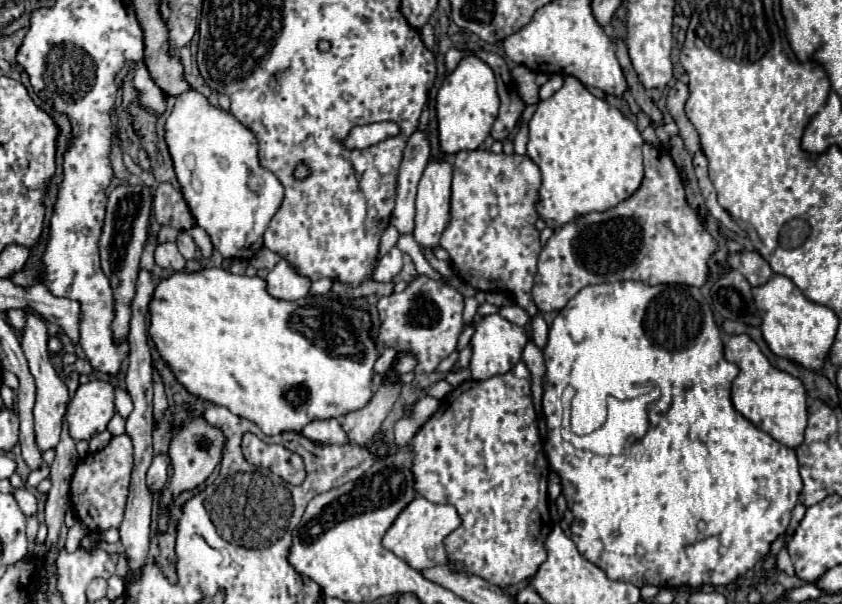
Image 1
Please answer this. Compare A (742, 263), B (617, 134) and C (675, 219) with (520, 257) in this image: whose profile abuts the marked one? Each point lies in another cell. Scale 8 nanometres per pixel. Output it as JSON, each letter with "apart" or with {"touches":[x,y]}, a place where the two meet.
{"A":"apart","B":{"touches":[540,184]},"C":{"touches":[533,281]}}

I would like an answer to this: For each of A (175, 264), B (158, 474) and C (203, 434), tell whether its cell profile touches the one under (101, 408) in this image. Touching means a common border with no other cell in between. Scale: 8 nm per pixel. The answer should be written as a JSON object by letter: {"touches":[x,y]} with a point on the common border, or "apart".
{"A":"apart","B":"apart","C":"apart"}

